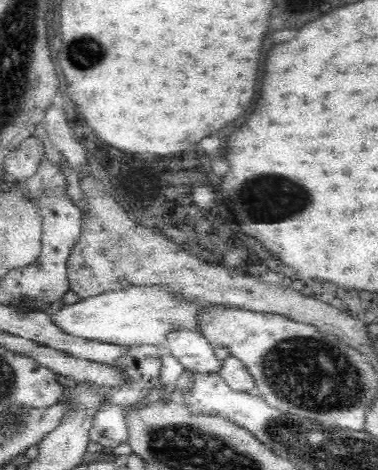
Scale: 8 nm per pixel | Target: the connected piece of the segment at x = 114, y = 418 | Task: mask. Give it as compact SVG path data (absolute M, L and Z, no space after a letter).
M105 407L95 415L88 437L106 450L125 442L125 423L121 419L121 407Z

